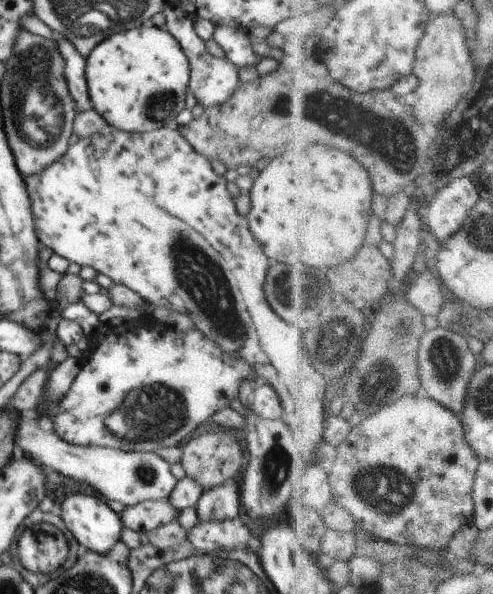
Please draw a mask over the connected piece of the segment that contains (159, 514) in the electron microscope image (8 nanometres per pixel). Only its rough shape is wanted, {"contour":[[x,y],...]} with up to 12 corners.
{"contour":[[168,499],[126,506],[124,528],[145,535],[177,521]]}

